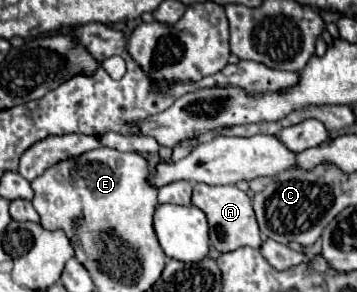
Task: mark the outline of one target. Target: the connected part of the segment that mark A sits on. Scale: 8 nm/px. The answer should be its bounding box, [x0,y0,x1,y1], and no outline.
[193,183,261,255]

